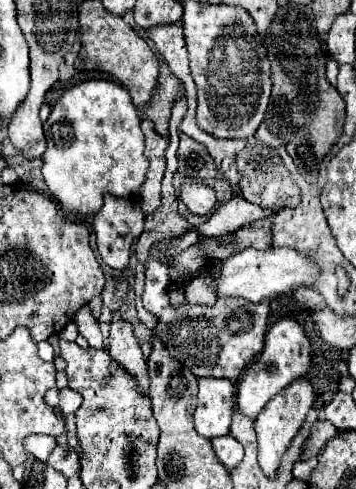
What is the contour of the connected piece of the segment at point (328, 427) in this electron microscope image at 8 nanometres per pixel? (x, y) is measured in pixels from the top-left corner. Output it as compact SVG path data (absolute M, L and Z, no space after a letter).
M319 420L319 422L313 426L313 430L311 430L309 446L305 448L301 460L307 460L307 458L311 458L311 456L317 456L317 454L323 450L323 446L327 444L327 440L331 440L337 432L339 432L339 430L337 430L333 424L329 424L327 420Z

